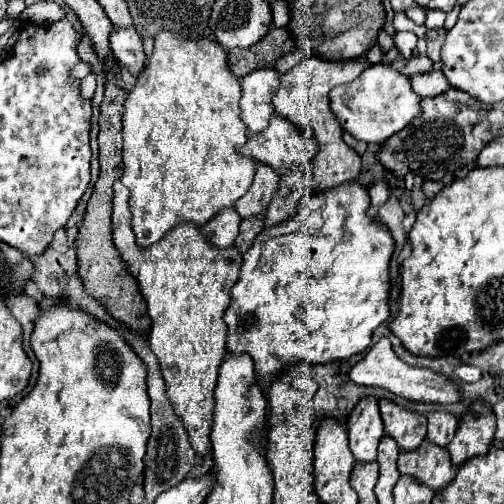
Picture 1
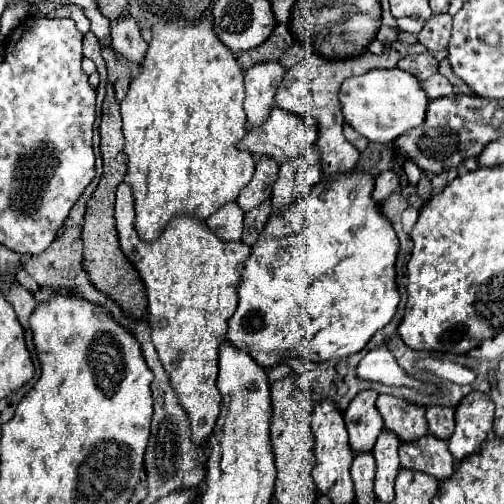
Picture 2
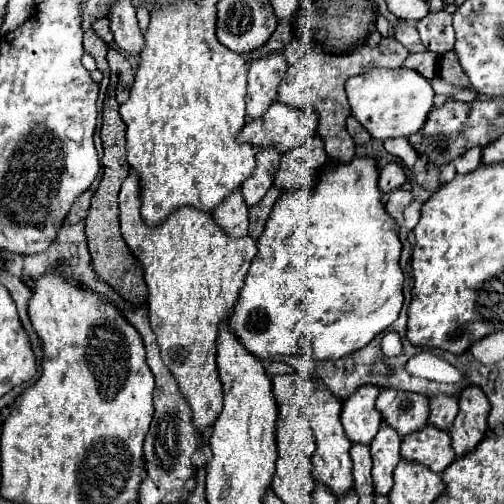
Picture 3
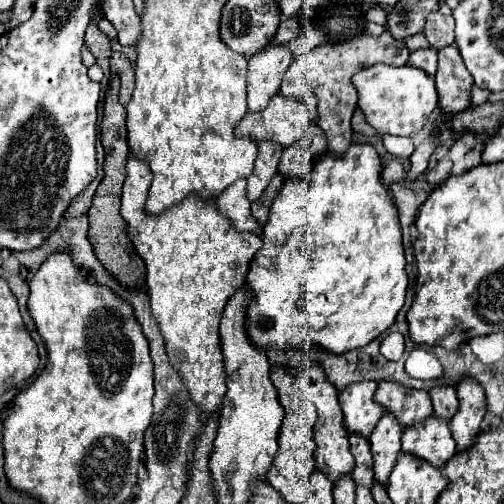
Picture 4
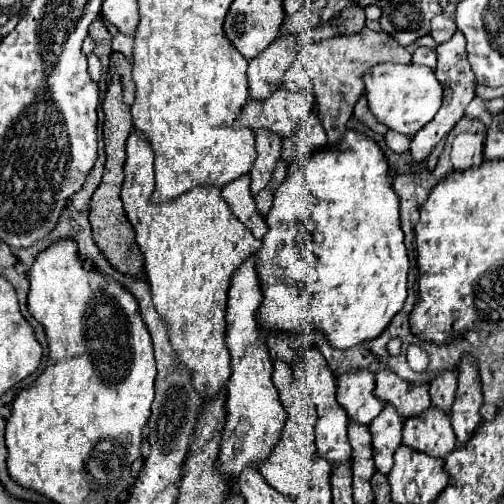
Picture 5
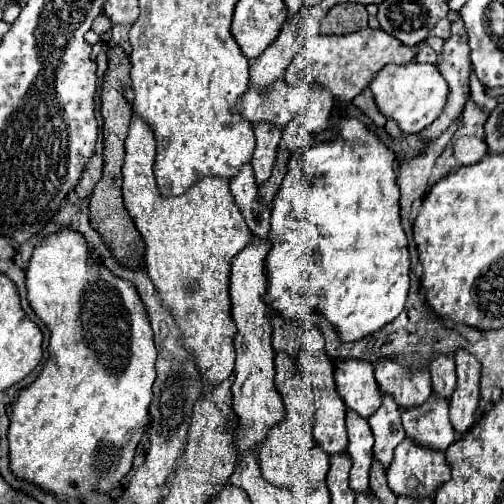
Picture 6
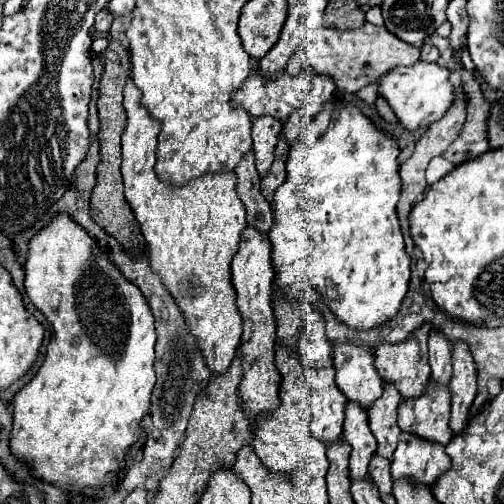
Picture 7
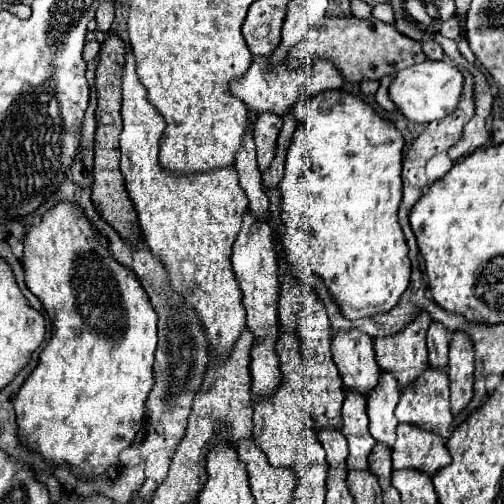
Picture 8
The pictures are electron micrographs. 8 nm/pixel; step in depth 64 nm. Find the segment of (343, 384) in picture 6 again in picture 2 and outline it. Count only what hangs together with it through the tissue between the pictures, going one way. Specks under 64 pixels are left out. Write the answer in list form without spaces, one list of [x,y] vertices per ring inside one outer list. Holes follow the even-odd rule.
[[[364,390],[344,412],[344,422],[354,452],[372,452],[378,434],[384,430],[382,416],[376,410],[376,398],[378,394],[374,390]]]

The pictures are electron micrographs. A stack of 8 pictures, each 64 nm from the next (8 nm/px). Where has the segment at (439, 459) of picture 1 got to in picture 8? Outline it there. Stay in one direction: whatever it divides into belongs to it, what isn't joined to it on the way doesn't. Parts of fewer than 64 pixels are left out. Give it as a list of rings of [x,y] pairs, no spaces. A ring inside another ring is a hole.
[[[428,368],[416,382],[402,388],[400,402],[396,406],[396,418],[400,424],[418,426],[420,430],[428,430],[428,432],[438,434],[444,440],[448,440],[448,434],[452,432],[454,416],[450,412],[450,386],[448,386],[446,372],[436,370],[436,368]]]

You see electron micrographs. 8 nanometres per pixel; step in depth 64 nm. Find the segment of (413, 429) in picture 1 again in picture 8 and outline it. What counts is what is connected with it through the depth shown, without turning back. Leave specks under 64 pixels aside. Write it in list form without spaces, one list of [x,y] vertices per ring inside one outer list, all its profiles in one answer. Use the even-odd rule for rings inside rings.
[[[422,312],[400,334],[378,338],[374,342],[376,362],[380,370],[394,374],[398,386],[402,388],[412,384],[430,366],[426,350],[426,330],[430,328],[430,324],[432,318]]]

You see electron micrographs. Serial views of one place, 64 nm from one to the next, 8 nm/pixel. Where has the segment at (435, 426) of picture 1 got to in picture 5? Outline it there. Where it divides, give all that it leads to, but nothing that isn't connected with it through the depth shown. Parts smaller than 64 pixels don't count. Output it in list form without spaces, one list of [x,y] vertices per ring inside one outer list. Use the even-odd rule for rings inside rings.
[[[446,372],[430,384],[432,404],[440,408],[442,412],[450,412],[454,404],[454,394],[456,394],[456,374],[454,372]]]

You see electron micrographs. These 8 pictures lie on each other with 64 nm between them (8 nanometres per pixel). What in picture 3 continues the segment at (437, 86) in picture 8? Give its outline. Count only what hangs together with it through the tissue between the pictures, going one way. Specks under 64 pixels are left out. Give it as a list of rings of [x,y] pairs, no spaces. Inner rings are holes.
[[[372,68],[366,74],[346,80],[346,96],[350,114],[360,122],[364,130],[376,140],[388,140],[398,136],[410,136],[418,132],[434,104],[434,90],[430,80],[408,68]]]

